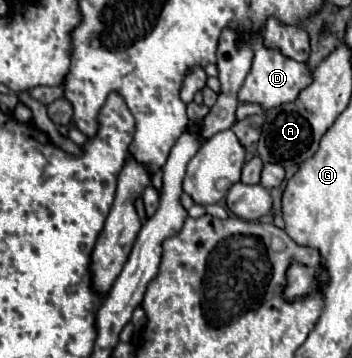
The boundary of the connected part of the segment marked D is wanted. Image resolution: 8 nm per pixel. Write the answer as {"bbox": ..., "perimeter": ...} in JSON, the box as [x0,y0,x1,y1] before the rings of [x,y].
{"bbox":[238,44,312,110],"perimeter":[[[258,44],[252,68],[238,92],[238,98],[240,102],[256,102],[266,110],[270,110],[284,102],[292,102],[300,94],[300,90],[304,90],[304,86],[308,86],[310,82],[312,82],[312,72],[306,62],[296,62],[284,56],[278,48],[268,48],[264,44]]]}

